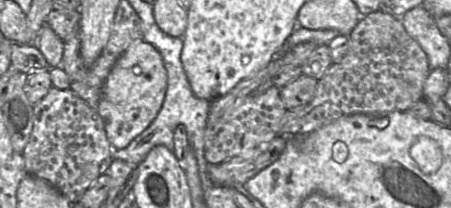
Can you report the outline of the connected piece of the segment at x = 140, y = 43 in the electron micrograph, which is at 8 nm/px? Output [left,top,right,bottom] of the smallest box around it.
[98,39,167,148]

